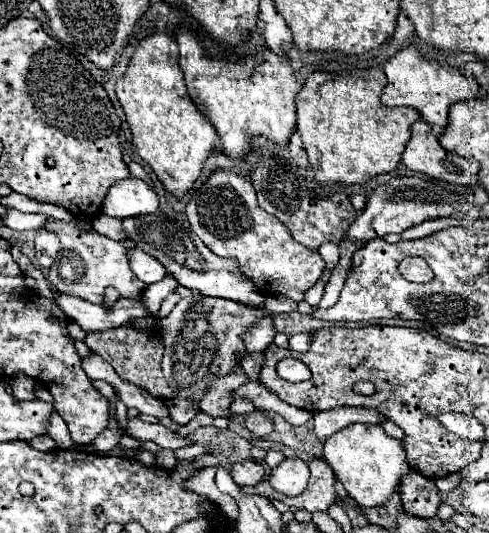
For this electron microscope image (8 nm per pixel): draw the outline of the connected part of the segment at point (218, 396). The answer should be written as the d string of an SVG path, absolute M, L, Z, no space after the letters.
M235 366L235 370L231 374L223 376L223 378L217 378L209 386L207 394L199 400L199 410L203 410L205 414L209 414L213 418L219 418L219 416L229 418L229 416L233 416L231 410L229 410L229 406L233 402L231 394L233 394L233 390L241 388L247 382L249 382L249 376L243 372L241 366Z

